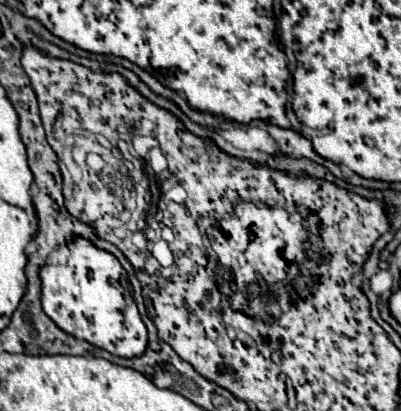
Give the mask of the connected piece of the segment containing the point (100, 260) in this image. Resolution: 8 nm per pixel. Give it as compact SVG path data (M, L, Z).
M83 236L67 240L67 248L71 256L65 266L45 264L39 268L43 312L75 338L123 358L141 356L147 346L147 328L141 322L125 268L111 252L97 248Z

